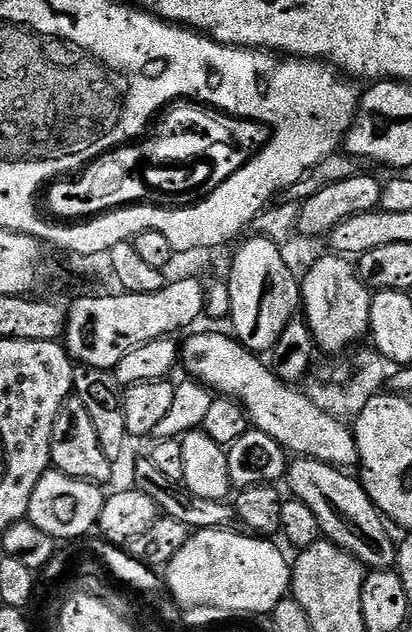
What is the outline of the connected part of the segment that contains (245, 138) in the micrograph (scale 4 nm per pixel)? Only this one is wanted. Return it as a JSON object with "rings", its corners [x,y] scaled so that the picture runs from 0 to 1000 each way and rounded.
{"rings":[[[425,150],[425,157],[403,163],[398,177],[420,179],[400,204],[410,209],[405,220],[430,236],[430,263],[444,271],[434,316],[449,324],[522,302],[522,296],[539,293],[573,267],[597,261],[658,226],[658,220],[643,220],[648,198],[624,195],[624,185],[556,185],[551,179],[541,182],[541,176],[490,182],[483,172],[464,172],[464,150]]]}

